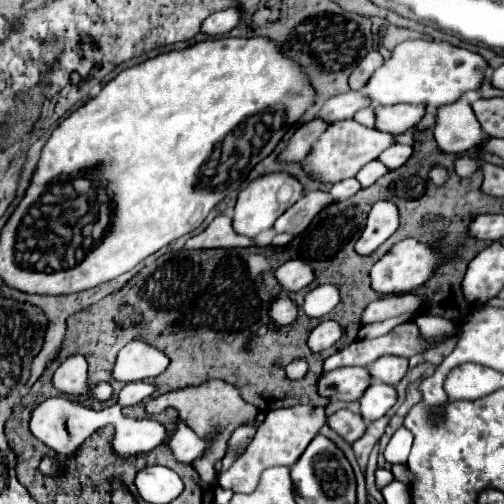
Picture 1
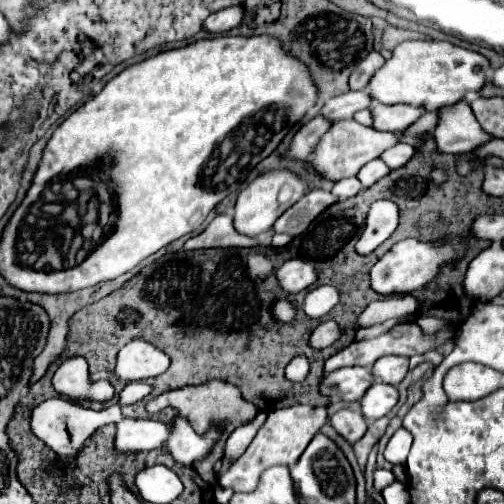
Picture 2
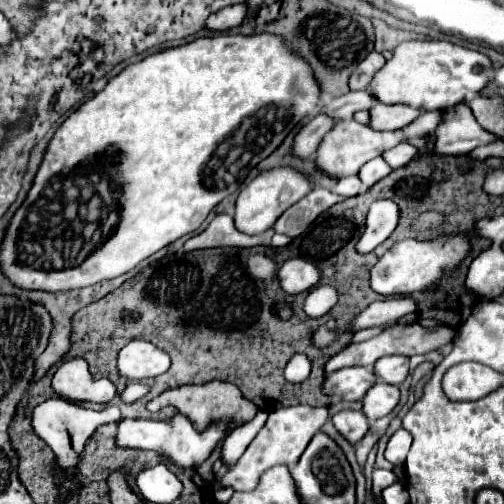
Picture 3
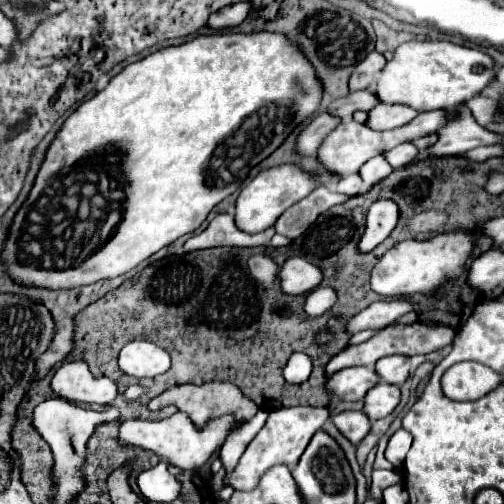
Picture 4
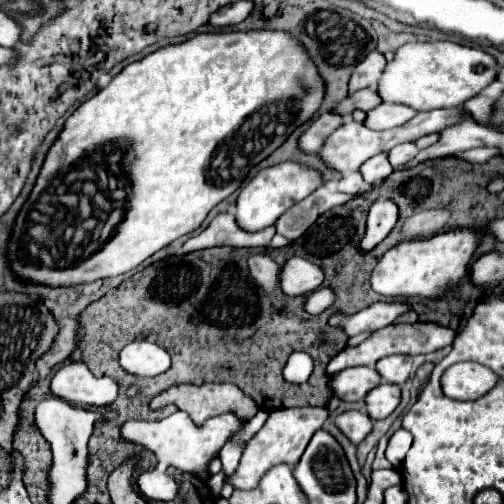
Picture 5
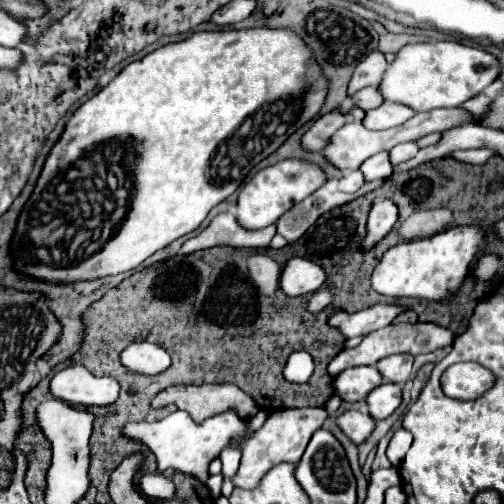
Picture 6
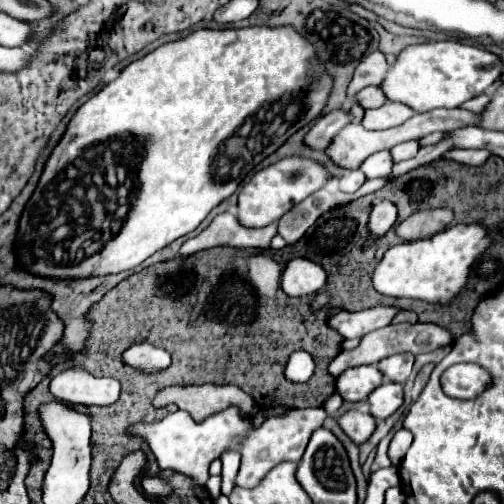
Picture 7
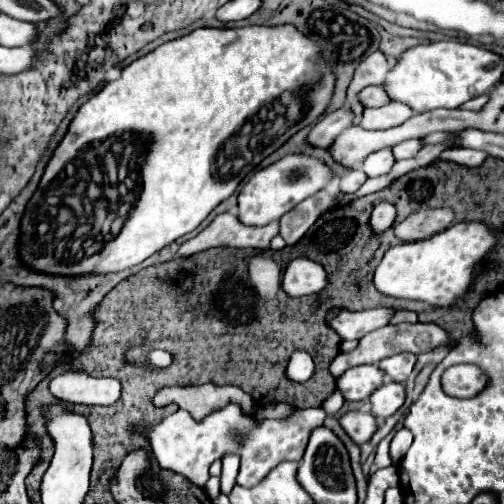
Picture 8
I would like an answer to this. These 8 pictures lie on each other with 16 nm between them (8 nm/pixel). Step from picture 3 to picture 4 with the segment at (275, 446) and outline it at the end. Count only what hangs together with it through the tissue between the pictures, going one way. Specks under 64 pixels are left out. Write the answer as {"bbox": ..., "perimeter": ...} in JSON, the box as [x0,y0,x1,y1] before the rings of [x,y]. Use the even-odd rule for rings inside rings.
{"bbox":[222,406,329,490],"perimeter":[[[296,406],[277,410],[277,420],[264,424],[264,428],[248,444],[248,448],[242,454],[236,468],[232,472],[228,472],[222,482],[230,484],[234,490],[254,490],[258,486],[260,476],[268,468],[276,466],[276,464],[296,466],[296,462],[300,460],[300,456],[306,450],[311,438],[322,428],[328,417],[329,411],[326,407]]]}

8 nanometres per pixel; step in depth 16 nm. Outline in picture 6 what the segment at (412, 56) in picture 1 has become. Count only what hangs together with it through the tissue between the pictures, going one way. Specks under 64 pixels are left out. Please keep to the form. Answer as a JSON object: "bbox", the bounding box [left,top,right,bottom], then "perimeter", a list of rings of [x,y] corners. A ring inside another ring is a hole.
{"bbox":[378,42,500,112],"perimeter":[[[416,42],[406,44],[396,52],[396,58],[388,64],[378,90],[386,102],[402,102],[416,112],[432,108],[456,108],[466,100],[478,96],[500,74],[498,60],[476,46],[458,42]]]}

